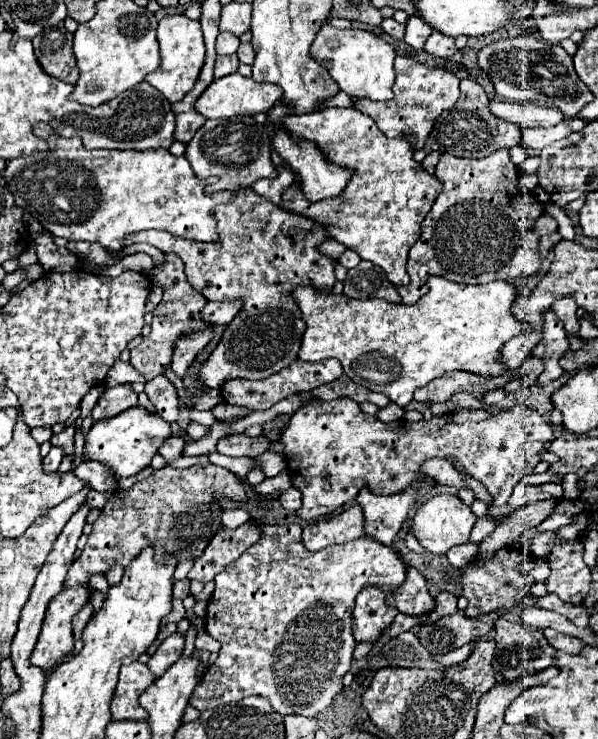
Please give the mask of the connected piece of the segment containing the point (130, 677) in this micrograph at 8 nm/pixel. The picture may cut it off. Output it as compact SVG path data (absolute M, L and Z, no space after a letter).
M133 661L129 665L121 665L119 683L115 689L115 697L111 701L111 715L115 721L121 719L149 719L149 713L139 705L139 695L155 681L155 675L147 669L147 665Z

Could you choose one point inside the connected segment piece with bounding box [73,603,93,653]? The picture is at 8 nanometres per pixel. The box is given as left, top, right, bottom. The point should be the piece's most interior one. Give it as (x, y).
(82, 617)

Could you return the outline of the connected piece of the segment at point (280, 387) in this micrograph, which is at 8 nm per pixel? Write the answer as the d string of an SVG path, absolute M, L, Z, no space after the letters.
M295 359L289 367L281 369L279 373L271 375L269 379L259 379L259 381L251 381L251 379L231 379L221 387L221 397L225 403L231 405L243 405L249 407L253 411L257 409L269 409L273 407L277 401L295 395L295 393L303 393L303 391L311 391L313 387L319 387L321 383L329 383L333 379L337 379L343 373L341 363L337 363L337 359L325 359L325 361L301 361Z

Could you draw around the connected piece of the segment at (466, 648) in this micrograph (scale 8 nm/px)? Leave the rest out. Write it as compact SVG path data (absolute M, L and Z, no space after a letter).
M469 643L460 648L454 649L444 655L434 655L434 658L444 666L451 666L465 660L471 654L473 644Z

